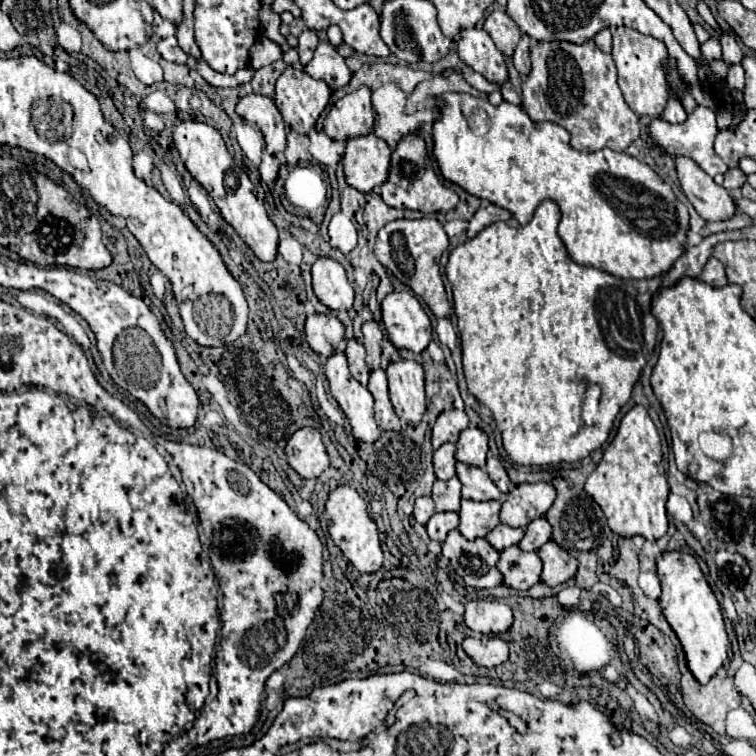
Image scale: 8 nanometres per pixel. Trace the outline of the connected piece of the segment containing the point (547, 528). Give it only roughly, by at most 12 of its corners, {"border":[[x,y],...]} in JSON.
{"border":[[537,518],[527,526],[521,550],[539,550],[551,540],[551,524]]}

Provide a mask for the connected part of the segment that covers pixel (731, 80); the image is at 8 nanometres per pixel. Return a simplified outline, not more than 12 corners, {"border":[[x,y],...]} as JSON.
{"border":[[741,64],[729,68],[727,84],[745,90],[745,70]]}

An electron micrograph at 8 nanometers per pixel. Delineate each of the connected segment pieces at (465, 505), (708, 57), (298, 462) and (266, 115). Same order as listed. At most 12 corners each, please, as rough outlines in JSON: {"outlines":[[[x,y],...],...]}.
{"outlines":[[[461,500],[457,530],[485,538],[499,524],[499,500]],[[715,38],[701,44],[705,62],[721,58],[721,44]],[[299,428],[287,442],[287,462],[303,478],[329,468],[323,436]],[[247,94],[237,114],[261,128],[269,154],[285,150],[287,126],[269,96]]]}

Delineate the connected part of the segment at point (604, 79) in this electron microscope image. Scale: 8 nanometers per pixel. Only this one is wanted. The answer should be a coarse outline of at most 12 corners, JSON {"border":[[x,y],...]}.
{"border":[[531,40],[527,116],[623,152],[639,116],[611,54]]}

